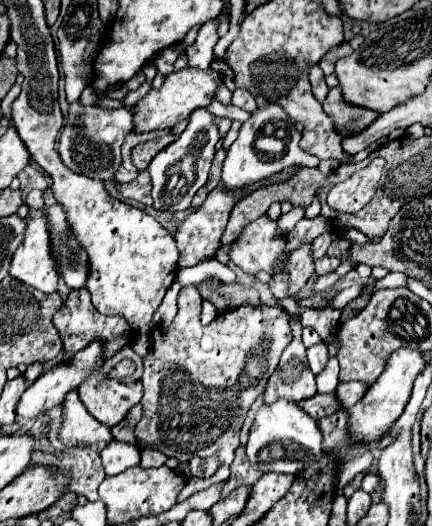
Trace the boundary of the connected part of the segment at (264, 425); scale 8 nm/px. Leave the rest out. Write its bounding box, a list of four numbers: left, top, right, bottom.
[247,400,323,474]

